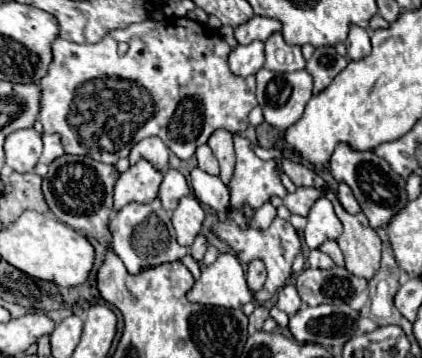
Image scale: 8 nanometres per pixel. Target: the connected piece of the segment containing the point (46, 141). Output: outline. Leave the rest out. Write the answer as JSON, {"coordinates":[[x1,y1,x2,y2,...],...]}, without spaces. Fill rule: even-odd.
{"coordinates":[[43,133,43,155,41,155,41,163,49,165,53,159,57,159,61,155,63,155,63,147,61,147,59,135]]}

